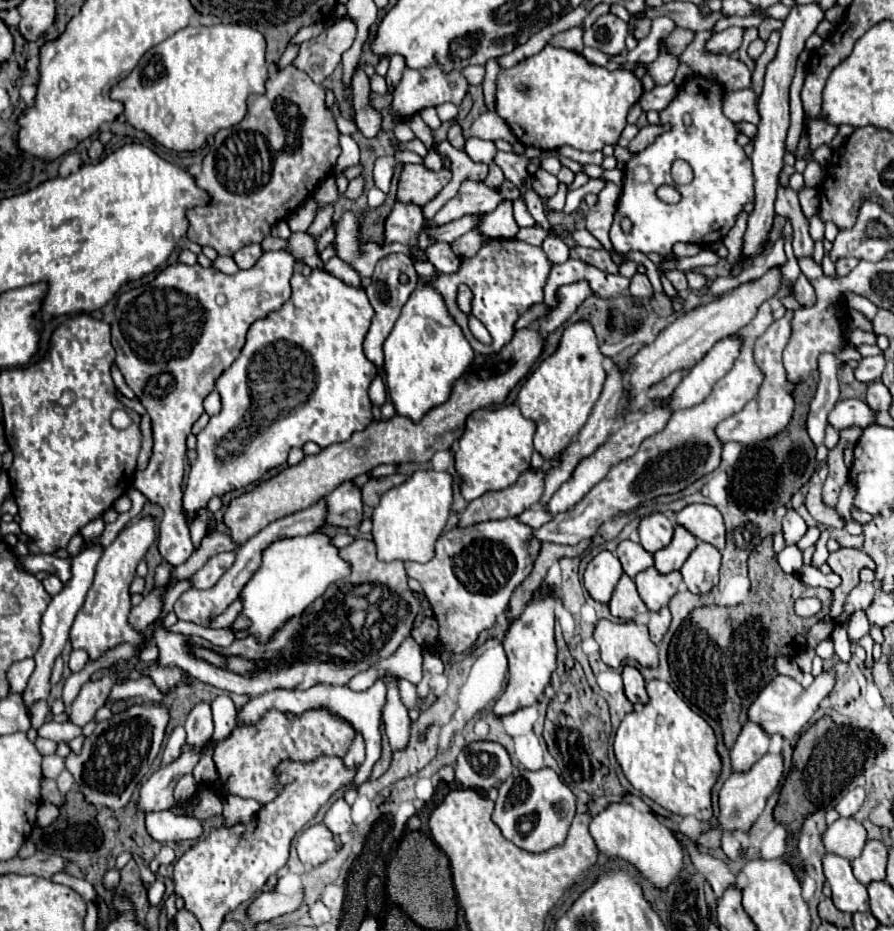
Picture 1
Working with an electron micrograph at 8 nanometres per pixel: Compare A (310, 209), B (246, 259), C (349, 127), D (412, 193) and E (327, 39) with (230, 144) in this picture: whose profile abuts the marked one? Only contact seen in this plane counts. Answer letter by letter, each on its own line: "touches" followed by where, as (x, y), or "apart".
A: touches (298, 207)
B: touches (244, 247)
C: touches (335, 120)
D: apart
E: touches (306, 74)

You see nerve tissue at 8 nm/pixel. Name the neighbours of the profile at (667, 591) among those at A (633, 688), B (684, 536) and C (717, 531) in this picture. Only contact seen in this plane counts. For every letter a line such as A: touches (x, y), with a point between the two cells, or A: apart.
A: apart
B: touches (663, 572)
C: apart

